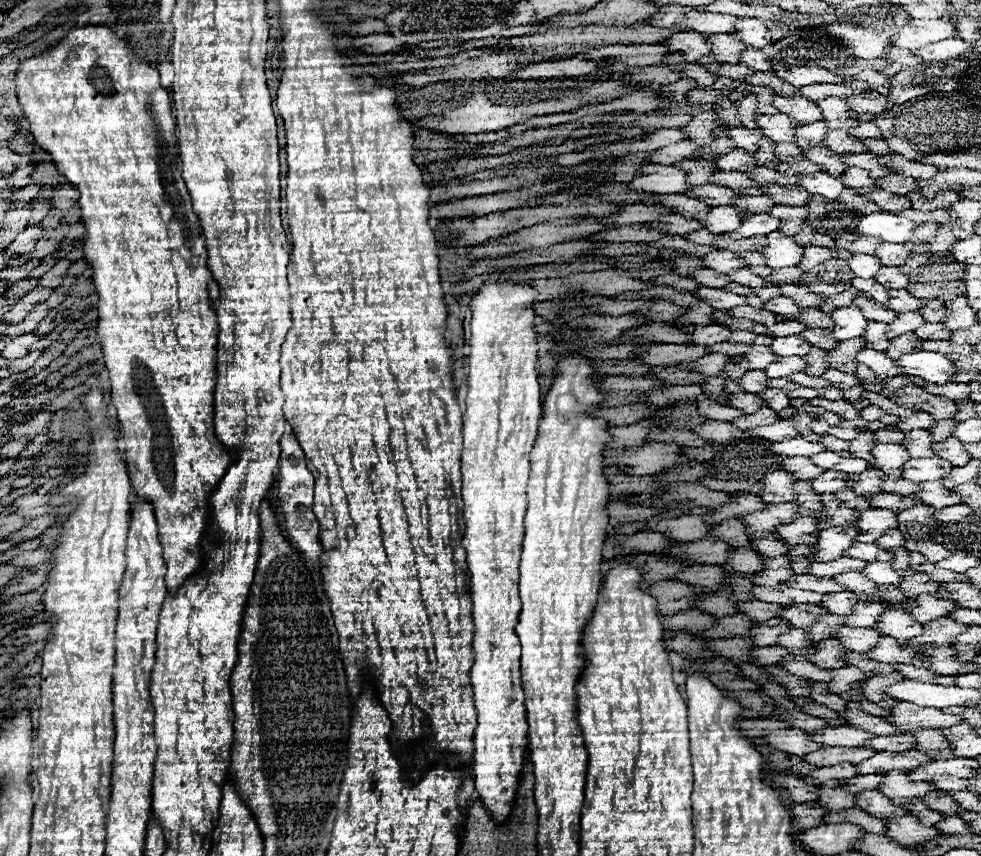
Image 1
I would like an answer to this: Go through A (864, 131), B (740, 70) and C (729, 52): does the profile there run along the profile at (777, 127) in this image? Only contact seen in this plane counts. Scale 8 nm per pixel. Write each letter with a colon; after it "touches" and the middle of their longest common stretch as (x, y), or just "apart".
A: apart
B: apart
C: apart

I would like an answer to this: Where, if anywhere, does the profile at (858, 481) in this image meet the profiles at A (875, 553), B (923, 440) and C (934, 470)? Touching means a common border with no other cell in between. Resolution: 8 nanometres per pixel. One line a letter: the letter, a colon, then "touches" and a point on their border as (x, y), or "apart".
A: apart
B: apart
C: apart

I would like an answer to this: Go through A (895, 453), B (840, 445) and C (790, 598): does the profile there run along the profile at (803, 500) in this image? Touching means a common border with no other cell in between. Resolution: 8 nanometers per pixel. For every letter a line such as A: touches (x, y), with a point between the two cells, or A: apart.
A: apart
B: apart
C: apart

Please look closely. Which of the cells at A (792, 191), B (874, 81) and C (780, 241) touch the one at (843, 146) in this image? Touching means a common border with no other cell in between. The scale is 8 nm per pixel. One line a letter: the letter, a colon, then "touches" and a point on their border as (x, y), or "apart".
A: apart
B: apart
C: apart

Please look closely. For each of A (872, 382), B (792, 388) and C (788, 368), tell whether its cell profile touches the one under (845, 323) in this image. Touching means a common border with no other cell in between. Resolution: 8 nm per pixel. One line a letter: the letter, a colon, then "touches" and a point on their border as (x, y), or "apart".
A: apart
B: apart
C: apart

